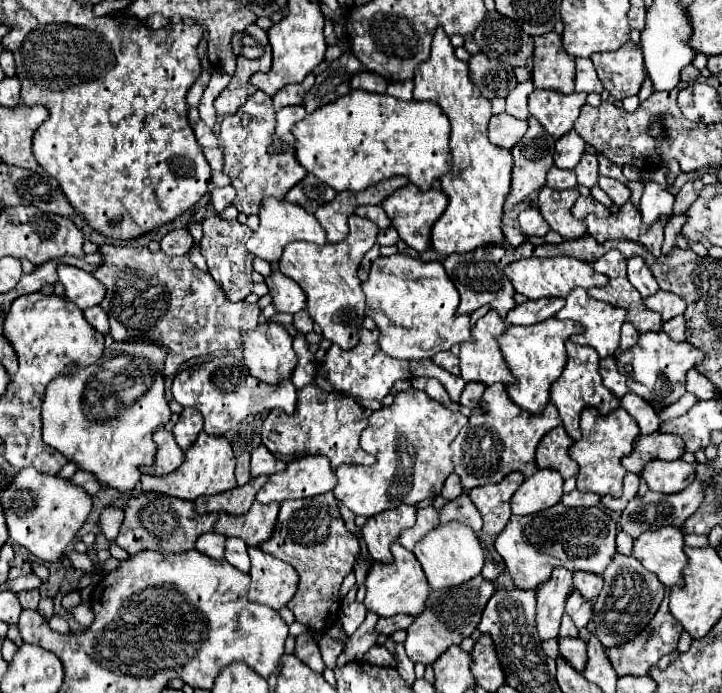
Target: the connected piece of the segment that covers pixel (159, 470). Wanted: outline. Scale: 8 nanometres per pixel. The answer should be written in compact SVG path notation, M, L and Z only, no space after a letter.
M161 429L157 431L157 453L155 453L155 463L145 469L145 473L155 473L155 475L167 475L175 471L183 463L185 455L181 447L175 443L175 437L171 431Z

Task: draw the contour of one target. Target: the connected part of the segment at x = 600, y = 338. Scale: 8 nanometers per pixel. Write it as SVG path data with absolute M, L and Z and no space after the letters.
M585 289L571 291L565 301L567 301L565 307L555 317L557 319L571 319L571 321L577 321L577 323L583 325L583 333L571 335L571 341L593 347L599 353L599 357L615 355L615 351L619 347L619 331L621 331L621 325L625 321L625 311L615 307L615 305L609 305L609 303L603 303L603 301L589 297Z

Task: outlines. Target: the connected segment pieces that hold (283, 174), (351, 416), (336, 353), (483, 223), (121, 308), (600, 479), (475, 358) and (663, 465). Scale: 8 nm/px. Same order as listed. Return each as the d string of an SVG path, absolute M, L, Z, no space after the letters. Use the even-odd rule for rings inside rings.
M255 91L237 113L223 117L221 143L225 153L223 173L231 177L231 185L237 191L237 199L233 201L233 205L245 215L259 213L259 203L263 197L271 195L283 199L285 193L307 175L303 165L295 159L293 145L275 139L275 109L271 97L267 97L263 91ZM243 113L249 113L253 117L247 127L241 127L239 123Z
M311 383L297 391L297 411L293 415L287 415L285 411L271 411L267 419L263 421L261 439L263 445L269 447L269 451L281 459L281 455L295 459L301 455L327 455L331 461L331 467L337 469L341 463L355 463L355 465L373 465L375 457L365 453L359 445L359 437L363 429L367 427L367 415L363 413L363 407L341 393L329 393L321 389L319 385Z
M361 329L359 331L359 343L353 349L349 349L349 351L343 351L343 349L331 345L327 349L325 359L317 365L315 379L319 375L323 375L327 379L327 383L335 391L341 391L341 393L347 393L347 395L353 395L353 397L359 397L359 399L381 401L391 391L391 387L393 387L395 381L399 381L399 379L413 379L413 377L425 375L425 377L435 377L437 381L441 381L441 385L449 393L451 401L459 399L459 395L463 391L463 385L465 385L465 381L461 377L455 377L455 375L443 371L443 367L435 365L431 359L421 359L421 361L393 359L387 353L383 353L383 349L377 345L377 335L379 335L379 331Z
M437 27L431 55L417 67L413 79L413 99L437 103L451 121L451 171L441 177L441 189L449 205L431 231L431 247L439 255L467 253L477 247L503 243L501 215L503 203L511 191L509 179L513 167L511 153L503 147L495 147L487 137L491 101L471 83L469 63L457 59L453 51L443 27Z
M101 245L99 253L103 255L101 267L93 273L105 287L107 295L101 303L105 313L111 321L111 337L115 341L149 341L149 343L163 343L169 347L169 355L165 359L163 375L175 373L185 361L193 357L207 357L217 355L219 351L235 351L241 347L241 331L255 329L259 307L249 305L245 301L231 303L213 277L207 271L201 271L197 265L191 263L189 255L183 257L169 257L163 251L151 253L147 247L139 245Z
M585 407L581 413L581 433L583 437L573 443L569 455L579 463L577 473L577 489L593 491L597 495L613 495L619 497L623 493L623 477L625 469L621 465L621 457L629 455L633 449L633 439L639 435L639 427L623 407L611 411L609 415L599 415L595 407Z
M489 311L473 325L473 343L463 343L459 353L461 377L465 381L481 381L485 385L515 383L497 343L503 331L507 331L507 323L495 311Z
M651 461L645 465L641 477L647 481L651 491L659 493L679 493L695 477L695 465L677 461Z

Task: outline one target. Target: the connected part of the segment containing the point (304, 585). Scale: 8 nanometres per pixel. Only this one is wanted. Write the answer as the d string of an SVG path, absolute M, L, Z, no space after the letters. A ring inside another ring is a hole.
M323 493L309 499L283 501L271 539L259 545L261 551L287 561L299 575L297 595L289 601L289 609L295 621L303 623L311 631L325 631L337 623L339 613L339 587L343 579L353 571L353 563L361 551L359 541L347 531L335 495Z

